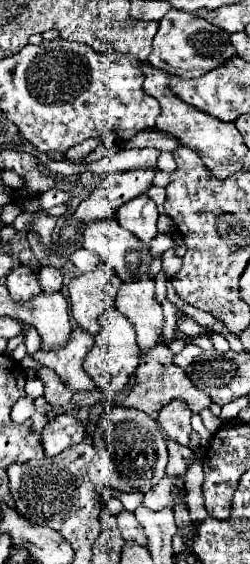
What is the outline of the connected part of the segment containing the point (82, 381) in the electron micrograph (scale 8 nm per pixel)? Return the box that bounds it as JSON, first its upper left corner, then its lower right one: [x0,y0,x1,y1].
[33,326,96,392]

